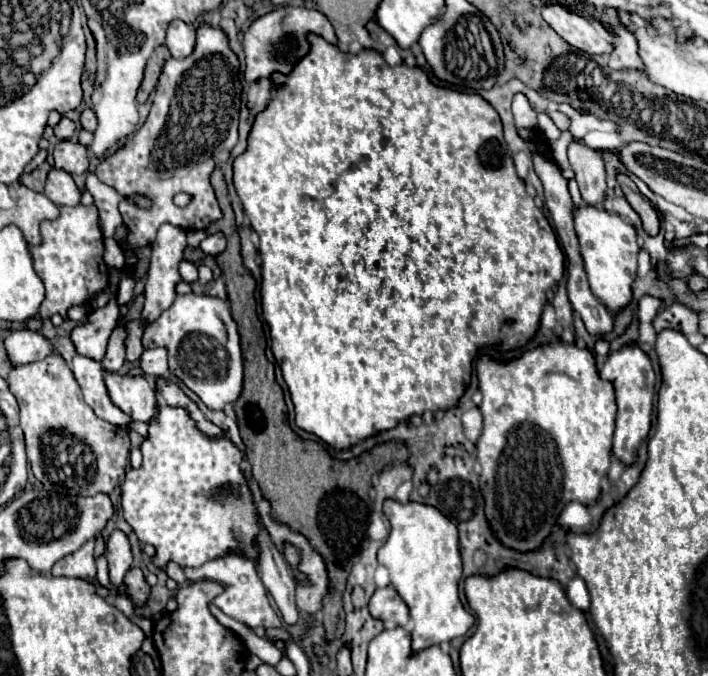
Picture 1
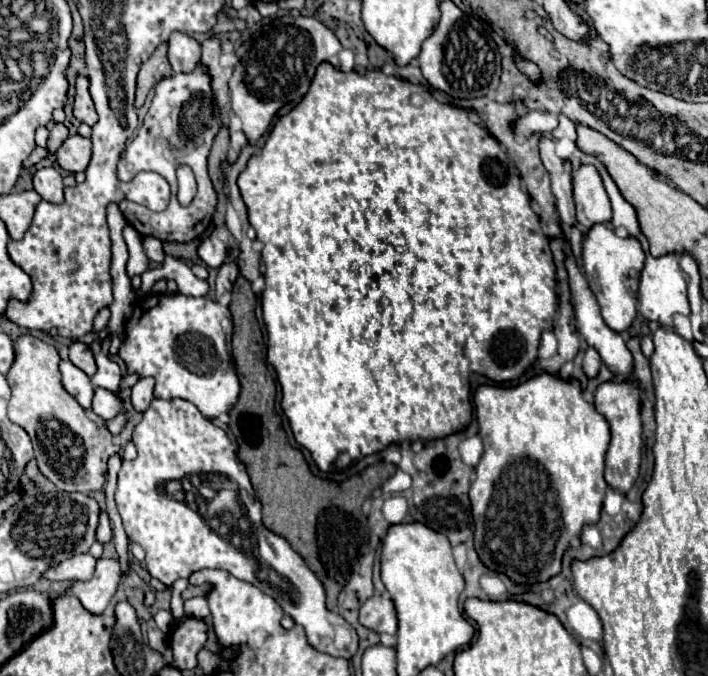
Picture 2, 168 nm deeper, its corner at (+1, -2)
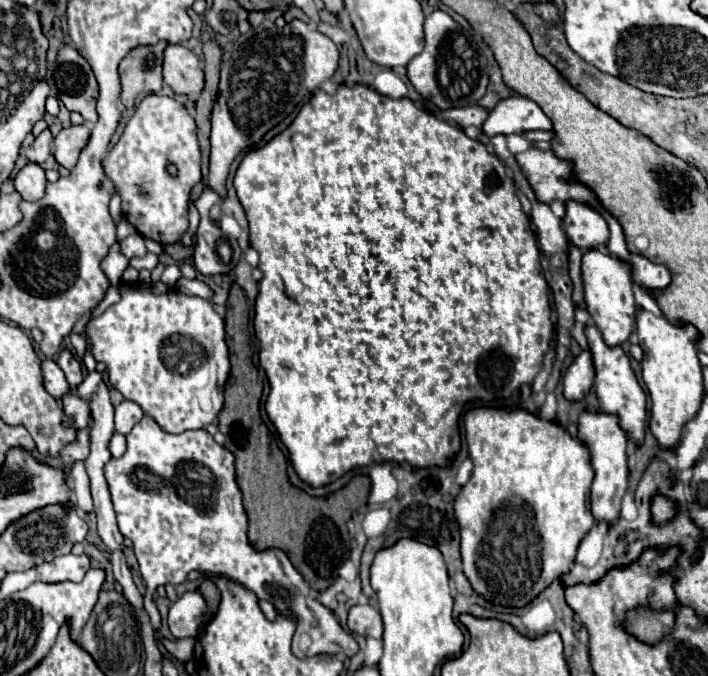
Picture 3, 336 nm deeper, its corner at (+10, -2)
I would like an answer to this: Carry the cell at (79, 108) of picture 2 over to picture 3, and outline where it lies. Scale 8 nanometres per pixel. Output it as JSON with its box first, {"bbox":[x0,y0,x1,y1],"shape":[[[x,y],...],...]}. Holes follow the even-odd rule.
{"bbox":[46,46,98,124],"shape":[[[62,46],[56,64],[48,68],[46,82],[50,92],[54,92],[54,96],[58,96],[70,112],[82,114],[88,124],[98,120],[98,84],[90,64],[78,54],[74,46]]]}

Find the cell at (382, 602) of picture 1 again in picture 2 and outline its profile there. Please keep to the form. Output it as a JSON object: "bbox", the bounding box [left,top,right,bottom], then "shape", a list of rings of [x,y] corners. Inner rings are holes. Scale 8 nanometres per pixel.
{"bbox":[359,596,397,634],"shape":[[[387,596],[369,598],[359,610],[359,622],[377,634],[395,634],[397,614],[393,602]]]}

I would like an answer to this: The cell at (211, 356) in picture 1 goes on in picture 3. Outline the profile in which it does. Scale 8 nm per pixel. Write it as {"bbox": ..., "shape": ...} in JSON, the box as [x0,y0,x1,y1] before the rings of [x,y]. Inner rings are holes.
{"bbox":[86,286,230,432],"shape":[[[120,286],[120,294],[122,300],[112,304],[102,316],[90,320],[86,324],[86,336],[88,336],[88,344],[92,346],[92,354],[98,362],[104,362],[108,368],[108,380],[110,384],[128,400],[134,400],[142,406],[144,414],[152,416],[166,432],[186,432],[186,430],[196,430],[196,428],[206,428],[208,424],[216,422],[222,406],[224,406],[224,384],[228,380],[228,372],[230,372],[230,362],[228,362],[228,352],[226,352],[226,344],[224,344],[224,320],[214,312],[212,302],[204,300],[204,298],[196,298],[196,296],[186,296],[182,292],[166,292],[166,294],[152,294],[152,292],[132,292],[128,286]]]}

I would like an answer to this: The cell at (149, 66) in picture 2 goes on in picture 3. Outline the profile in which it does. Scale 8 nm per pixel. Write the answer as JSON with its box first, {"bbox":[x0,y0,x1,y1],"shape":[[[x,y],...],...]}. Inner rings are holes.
{"bbox":[120,42,166,108],"shape":[[[166,42],[154,46],[138,46],[120,62],[122,104],[132,108],[138,94],[160,92],[162,88],[162,52]]]}

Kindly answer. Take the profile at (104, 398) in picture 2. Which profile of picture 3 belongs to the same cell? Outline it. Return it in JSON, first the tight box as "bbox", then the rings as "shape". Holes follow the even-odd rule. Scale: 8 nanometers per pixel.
{"bbox":[62,390,92,430],"shape":[[[72,390],[68,396],[62,398],[62,402],[64,402],[64,412],[74,420],[74,426],[76,426],[78,430],[86,428],[86,426],[92,422],[90,404],[88,404],[88,400],[80,398],[78,392]]]}

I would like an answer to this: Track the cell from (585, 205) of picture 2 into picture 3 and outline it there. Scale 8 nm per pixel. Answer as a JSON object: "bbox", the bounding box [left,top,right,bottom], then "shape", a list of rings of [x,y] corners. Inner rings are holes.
{"bbox":[562,200,608,250],"shape":[[[568,200],[566,202],[566,216],[562,220],[566,236],[574,246],[580,250],[598,248],[608,242],[608,224],[606,220],[590,208],[586,202]]]}

